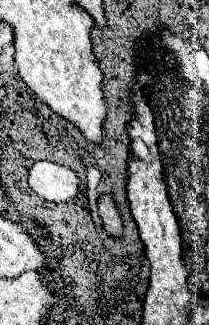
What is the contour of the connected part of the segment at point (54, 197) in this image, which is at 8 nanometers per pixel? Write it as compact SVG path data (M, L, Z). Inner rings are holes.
M35 163L29 169L29 187L43 199L61 203L79 199L79 177L69 167L47 167L47 163Z

